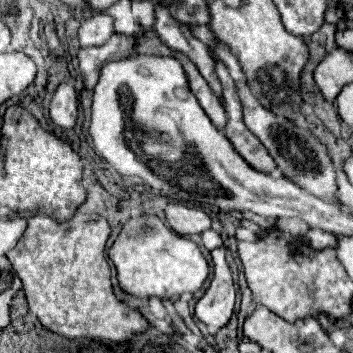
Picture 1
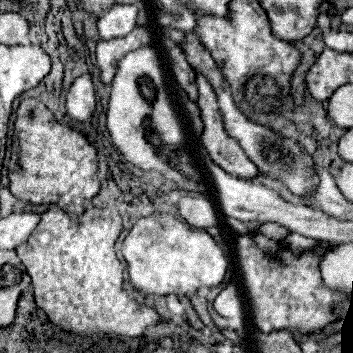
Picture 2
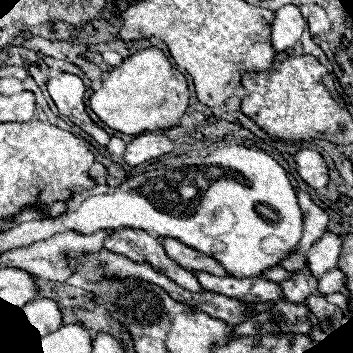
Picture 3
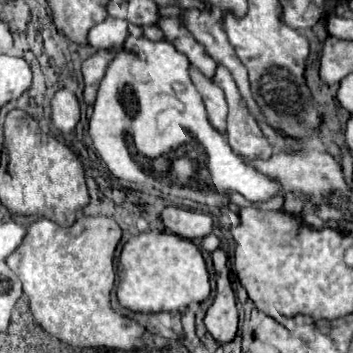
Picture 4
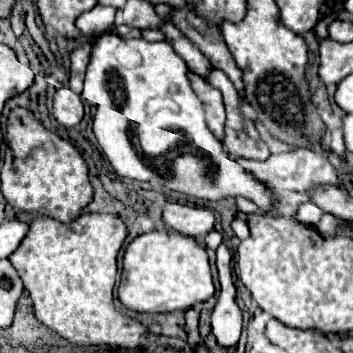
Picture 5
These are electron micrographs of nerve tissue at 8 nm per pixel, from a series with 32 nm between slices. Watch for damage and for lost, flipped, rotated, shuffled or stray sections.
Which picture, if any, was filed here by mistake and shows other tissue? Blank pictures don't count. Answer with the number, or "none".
none

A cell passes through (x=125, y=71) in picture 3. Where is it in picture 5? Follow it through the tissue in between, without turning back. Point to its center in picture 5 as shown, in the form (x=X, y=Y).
(x=162, y=272)

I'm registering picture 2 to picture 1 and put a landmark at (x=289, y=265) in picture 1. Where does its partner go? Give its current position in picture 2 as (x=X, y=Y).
(x=266, y=273)

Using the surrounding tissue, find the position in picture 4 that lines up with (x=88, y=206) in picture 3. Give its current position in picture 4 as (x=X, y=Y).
(x=262, y=197)

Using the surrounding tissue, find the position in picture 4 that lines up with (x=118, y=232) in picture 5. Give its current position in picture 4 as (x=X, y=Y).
(x=114, y=234)

